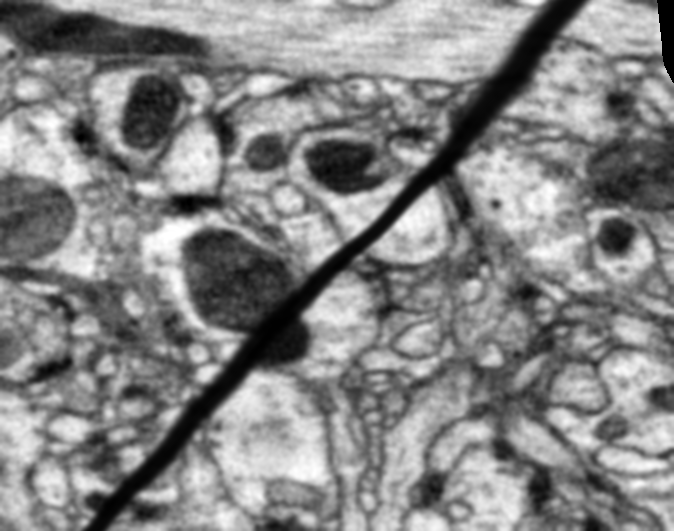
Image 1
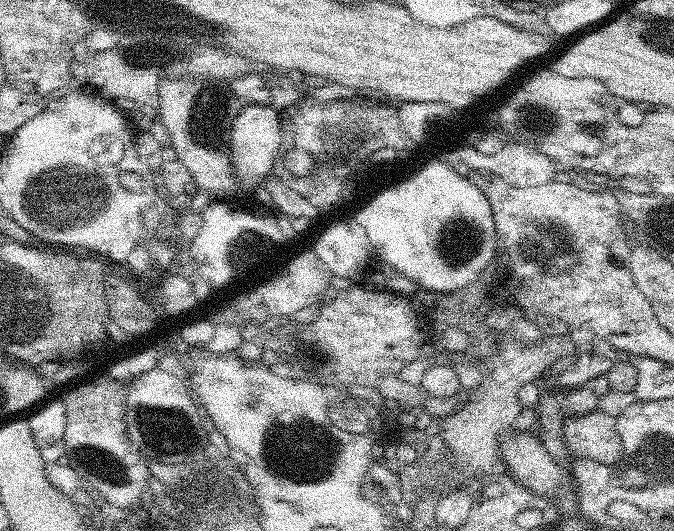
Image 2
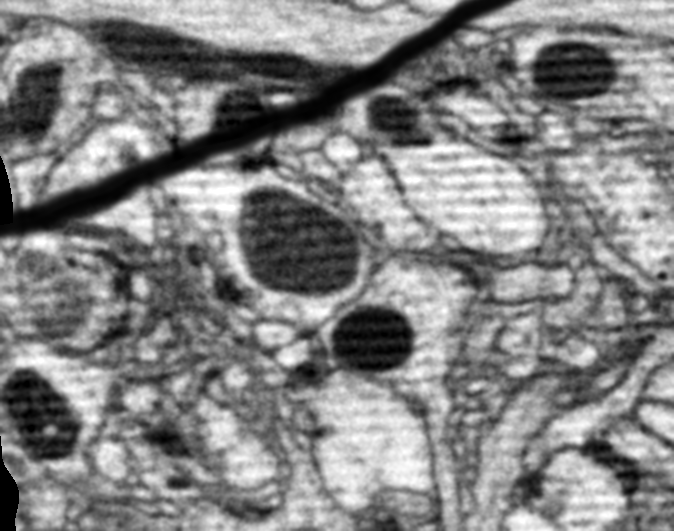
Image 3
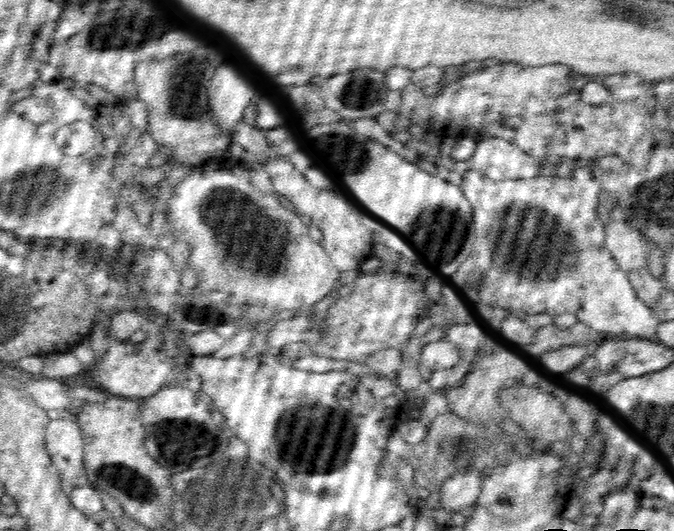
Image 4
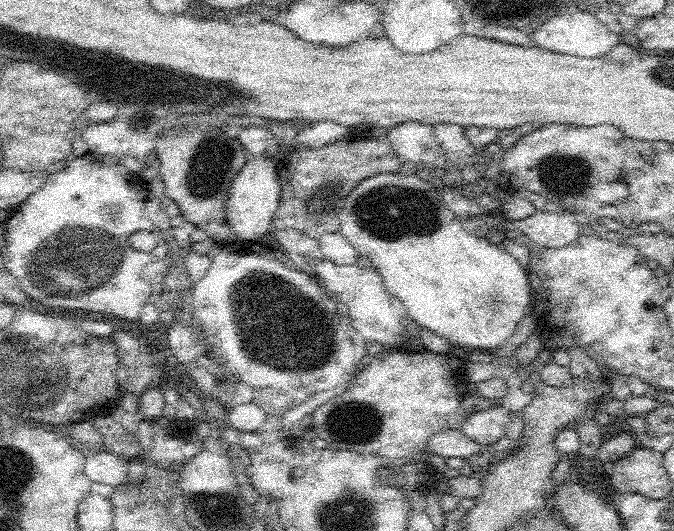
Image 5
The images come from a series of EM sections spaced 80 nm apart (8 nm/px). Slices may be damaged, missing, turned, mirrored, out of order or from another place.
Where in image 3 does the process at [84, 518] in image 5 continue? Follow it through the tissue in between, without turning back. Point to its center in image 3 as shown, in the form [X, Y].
[109, 455]

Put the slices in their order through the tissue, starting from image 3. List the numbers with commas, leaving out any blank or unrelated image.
3, 1, 5, 2, 4

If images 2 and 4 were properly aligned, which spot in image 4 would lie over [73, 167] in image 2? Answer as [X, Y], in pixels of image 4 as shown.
[42, 162]

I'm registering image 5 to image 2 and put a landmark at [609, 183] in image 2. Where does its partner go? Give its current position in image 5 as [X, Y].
[637, 228]

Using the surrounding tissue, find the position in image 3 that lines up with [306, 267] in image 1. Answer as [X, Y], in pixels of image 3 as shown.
[361, 221]

